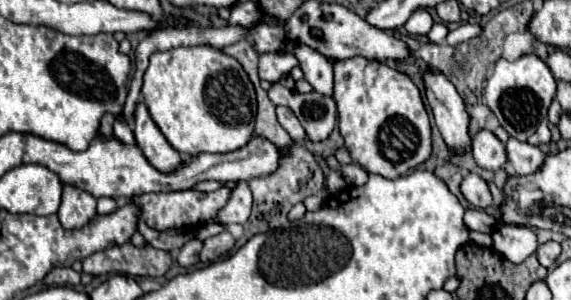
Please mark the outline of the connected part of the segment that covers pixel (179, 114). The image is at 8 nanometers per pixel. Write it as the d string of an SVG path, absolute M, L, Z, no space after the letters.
M210 45L152 53L144 73L142 97L158 129L182 155L236 151L252 137L256 117L254 87L234 57Z

